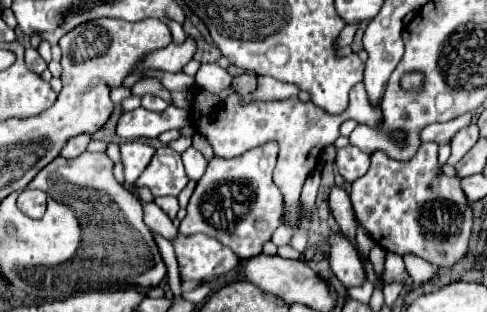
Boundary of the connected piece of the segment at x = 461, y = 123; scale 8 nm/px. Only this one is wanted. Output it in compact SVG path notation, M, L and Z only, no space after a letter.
M471 114L459 116L447 124L429 124L429 128L423 130L423 142L435 142L435 144L449 144L449 140L455 136L455 132L463 130L471 124Z

